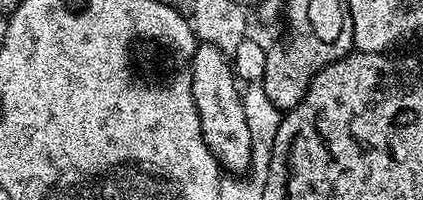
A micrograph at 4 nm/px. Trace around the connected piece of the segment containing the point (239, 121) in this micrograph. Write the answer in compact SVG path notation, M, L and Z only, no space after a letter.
M199 44L191 61L191 91L193 104L197 104L197 116L201 120L201 136L228 175L243 176L251 168L251 137L249 120L245 120L243 95L240 83L231 68L228 55L213 44Z

